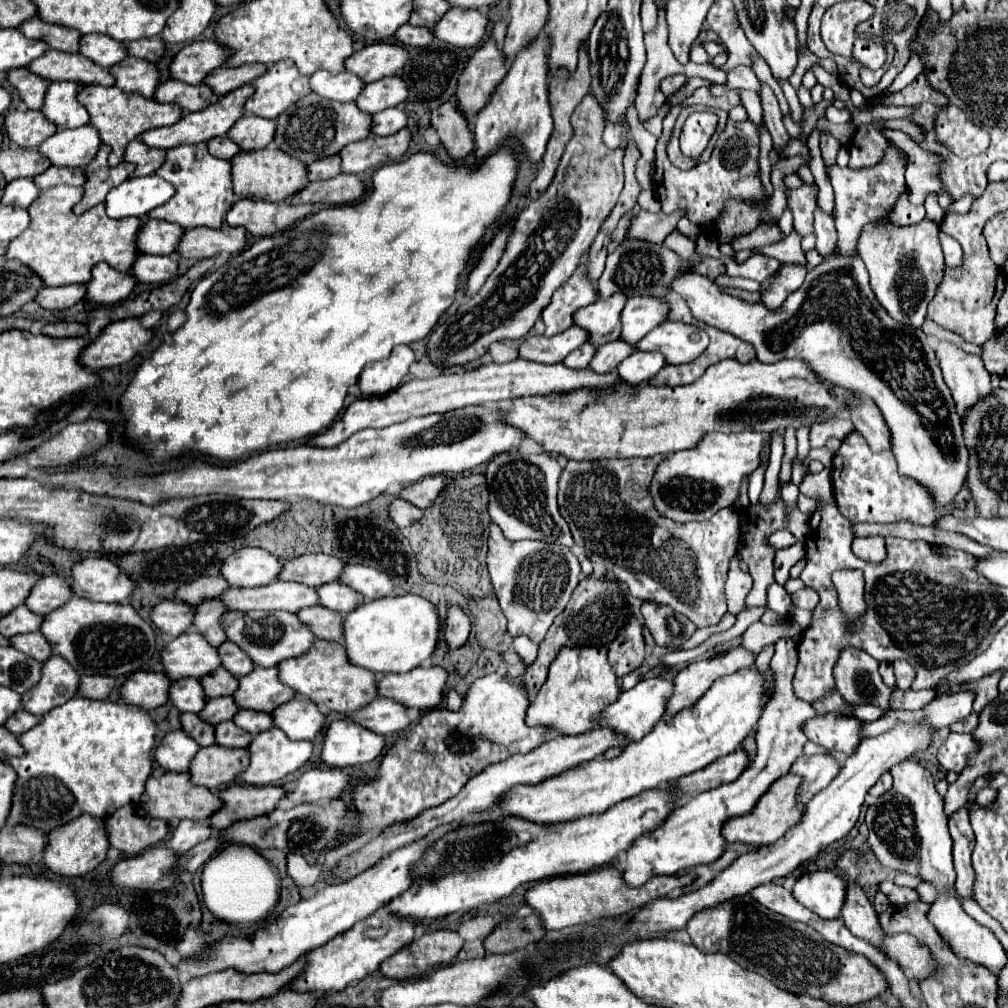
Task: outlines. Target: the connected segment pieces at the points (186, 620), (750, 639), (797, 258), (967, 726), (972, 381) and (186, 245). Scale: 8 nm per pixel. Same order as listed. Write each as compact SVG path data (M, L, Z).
M165 600L153 608L151 620L161 632L169 636L179 636L191 628L193 616L195 606L187 606L187 602L179 600Z
M761 621L753 623L742 635L741 646L758 655L764 646L774 644L782 637L799 636L799 624L791 622L789 625L766 626Z
M795 230L785 240L781 240L779 244L763 246L763 248L757 249L757 252L773 256L781 264L789 264L789 262L791 264L807 264L805 262L805 254L801 250L801 238L799 238L799 234L795 234Z
M973 712L973 714L969 714L967 718L963 718L963 720L955 722L955 724L951 724L949 728L951 728L951 732L959 732L959 734L971 734L971 732L975 730L975 726L977 726L977 714Z
M941 342L937 348L937 358L943 370L945 384L957 404L957 412L963 414L979 404L979 400L991 394L991 374L985 370L979 356L959 350L955 344Z
M225 224L219 230L201 226L199 230L187 230L183 234L177 252L183 258L211 258L221 252L235 256L245 248L245 244L247 244L247 230L243 230L243 226L231 228Z

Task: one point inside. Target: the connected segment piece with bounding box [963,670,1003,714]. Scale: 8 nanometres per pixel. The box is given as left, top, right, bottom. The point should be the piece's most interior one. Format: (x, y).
(985, 690)

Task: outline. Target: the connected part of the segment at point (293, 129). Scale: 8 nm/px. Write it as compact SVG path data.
M315 92L301 98L293 106L289 106L277 118L277 134L273 144L285 154L299 158L305 164L311 164L319 158L327 158L339 154L347 144L363 140L371 134L371 114L361 112L355 102L331 102L327 98L319 98Z

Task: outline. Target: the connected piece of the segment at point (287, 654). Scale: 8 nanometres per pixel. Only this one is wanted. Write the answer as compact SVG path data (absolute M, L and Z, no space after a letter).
M231 610L223 616L223 622L225 622L227 638L231 642L239 644L257 666L275 666L283 660L299 658L315 642L315 634L309 630L309 626L303 624L297 618L297 614L291 614L291 612L265 612L265 610L237 612L237 610Z

